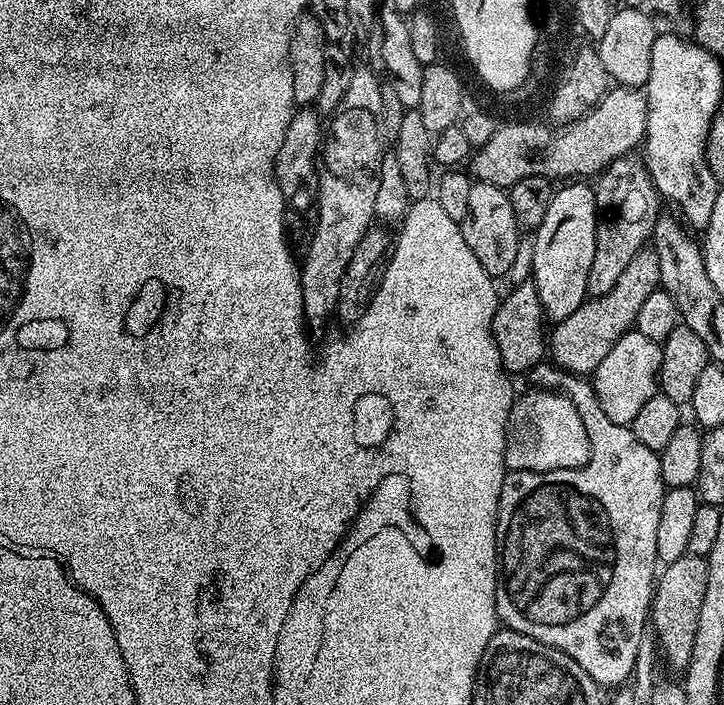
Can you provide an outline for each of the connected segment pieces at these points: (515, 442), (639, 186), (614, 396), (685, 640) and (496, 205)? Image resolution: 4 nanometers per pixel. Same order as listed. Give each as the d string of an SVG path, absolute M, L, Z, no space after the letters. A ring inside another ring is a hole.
M563 391L528 392L515 397L510 417L510 435L504 446L508 472L553 472L584 468L592 457L592 443L582 418Z
M636 154L610 162L610 166L606 166L595 181L594 191L598 223L594 266L590 266L588 283L588 294L592 298L605 296L614 286L614 282L622 278L622 270L626 270L626 266L630 266L637 252L649 243L662 207L648 168Z
M638 331L627 332L610 346L610 354L598 362L598 370L592 373L590 383L610 422L631 426L642 406L654 398L660 387L660 367L662 366L662 344L659 340L646 338Z
M683 556L678 562L663 565L657 575L652 589L652 606L650 609L650 628L655 633L659 647L668 655L668 664L676 671L683 673L690 662L690 654L694 650L694 634L698 634L698 614L702 614L702 598L706 598L706 582L708 581L708 562L703 556Z
M474 182L470 186L466 218L460 229L462 238L466 238L466 246L470 246L474 258L482 262L482 270L486 270L493 278L504 278L522 245L522 229L514 218L514 206L507 191L493 184Z

